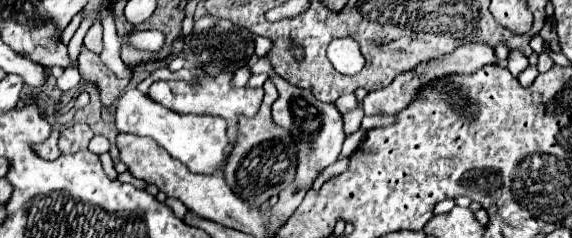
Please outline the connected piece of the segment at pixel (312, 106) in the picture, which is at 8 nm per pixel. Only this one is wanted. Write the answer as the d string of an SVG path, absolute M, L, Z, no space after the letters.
M259 58L253 66L251 72L259 74L259 72L267 72L269 78L275 82L279 98L275 100L275 108L273 108L273 120L275 124L289 128L293 140L297 140L297 158L299 158L299 166L297 166L297 184L311 184L319 172L323 168L327 168L329 164L337 162L339 154L341 154L341 146L345 140L345 132L343 132L343 118L341 112L337 110L335 104L325 104L321 100L317 100L309 90L297 88L293 84L289 84L285 78L281 78L279 74L271 72L271 62L265 58Z

